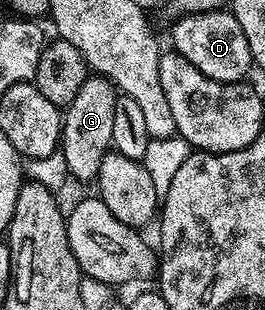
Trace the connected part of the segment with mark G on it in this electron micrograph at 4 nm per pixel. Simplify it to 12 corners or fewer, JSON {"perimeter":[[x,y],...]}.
{"perimeter":[[89,77],[62,111],[58,151],[73,180],[99,176],[117,90]]}

